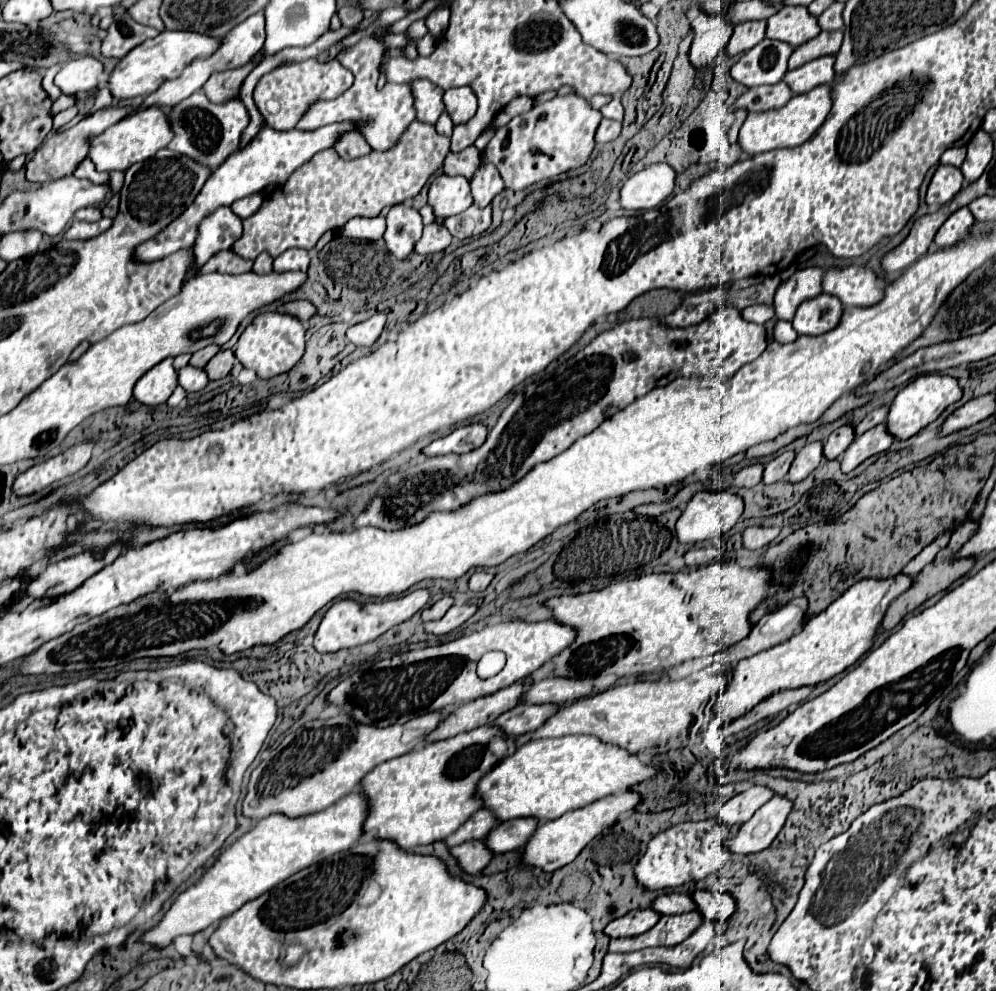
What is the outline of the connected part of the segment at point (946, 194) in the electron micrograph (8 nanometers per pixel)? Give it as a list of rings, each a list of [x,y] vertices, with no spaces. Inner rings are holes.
[[[938,166],[938,170],[934,172],[932,176],[932,182],[928,186],[928,192],[926,192],[926,202],[932,206],[932,204],[946,204],[950,202],[962,188],[962,172],[960,168],[954,168],[954,166]]]

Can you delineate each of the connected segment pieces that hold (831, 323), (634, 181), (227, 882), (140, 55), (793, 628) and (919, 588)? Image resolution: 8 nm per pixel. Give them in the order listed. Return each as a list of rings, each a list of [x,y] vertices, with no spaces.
[[[820,294],[798,308],[792,326],[800,336],[820,336],[838,326],[842,312],[844,306],[836,296]]]
[[[652,164],[624,182],[620,206],[624,210],[652,210],[672,194],[674,182],[676,174],[668,164]]]
[[[356,790],[318,814],[308,814],[300,818],[272,814],[260,820],[230,848],[222,850],[220,858],[202,874],[196,884],[188,886],[184,892],[178,894],[162,920],[154,928],[144,932],[142,942],[154,950],[162,950],[182,934],[202,932],[210,924],[242,908],[248,900],[254,900],[266,890],[284,882],[288,876],[350,848],[362,836],[362,822],[366,814],[366,798]]]
[[[164,30],[156,38],[142,42],[138,48],[132,48],[112,70],[108,78],[108,86],[114,100],[128,100],[134,96],[146,96],[156,92],[166,80],[174,80],[182,74],[182,70],[198,56],[210,56],[216,52],[220,40],[210,38],[196,32],[170,32]]]
[[[794,598],[782,608],[778,608],[772,614],[766,614],[752,630],[750,634],[740,640],[738,644],[726,648],[722,652],[722,662],[724,664],[738,664],[738,660],[750,658],[762,650],[768,650],[776,644],[786,642],[792,638],[796,632],[800,632],[804,624],[804,610],[806,610],[806,598]]]
[[[968,520],[968,522],[964,522],[962,526],[958,526],[958,528],[952,532],[952,538],[950,538],[948,546],[946,546],[944,550],[940,550],[940,552],[936,554],[936,558],[934,558],[928,566],[924,566],[924,570],[922,570],[918,576],[912,578],[912,586],[910,586],[906,592],[902,592],[898,598],[892,600],[892,604],[890,604],[888,610],[886,610],[884,620],[882,620],[882,624],[880,624],[880,630],[892,630],[904,616],[908,616],[910,612],[914,612],[920,604],[924,604],[924,600],[928,600],[928,598],[932,598],[934,594],[946,590],[954,580],[958,580],[960,576],[964,576],[964,574],[974,566],[974,558],[952,560],[952,556],[964,546],[964,542],[970,540],[970,536],[974,534],[974,530],[976,530],[976,524],[974,524],[972,520]]]

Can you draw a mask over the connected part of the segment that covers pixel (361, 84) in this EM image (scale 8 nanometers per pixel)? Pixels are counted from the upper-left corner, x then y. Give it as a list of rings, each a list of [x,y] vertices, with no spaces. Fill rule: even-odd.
[[[364,36],[358,44],[354,44],[352,48],[342,50],[336,60],[342,66],[348,66],[348,70],[352,70],[354,74],[354,84],[338,98],[334,100],[316,100],[314,104],[310,104],[310,108],[304,112],[302,120],[298,120],[296,128],[298,130],[316,130],[320,126],[326,124],[334,124],[334,122],[344,122],[344,120],[366,120],[366,140],[372,146],[372,150],[390,150],[398,138],[404,134],[404,130],[408,128],[408,124],[412,124],[412,120],[416,118],[414,112],[414,96],[412,96],[412,88],[410,84],[384,84],[382,88],[378,88],[378,68],[380,68],[380,58],[382,58],[382,42],[374,36]]]

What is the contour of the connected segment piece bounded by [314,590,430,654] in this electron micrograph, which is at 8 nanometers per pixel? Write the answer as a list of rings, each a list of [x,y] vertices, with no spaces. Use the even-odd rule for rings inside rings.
[[[414,590],[406,596],[398,596],[398,598],[388,598],[388,600],[380,600],[380,602],[368,602],[368,604],[356,604],[352,600],[342,600],[338,604],[334,604],[322,618],[316,636],[314,636],[314,648],[322,654],[326,652],[338,652],[342,648],[330,648],[330,646],[360,646],[366,642],[376,640],[378,636],[382,636],[384,632],[388,632],[392,626],[410,620],[418,610],[422,610],[426,606],[426,602],[430,600],[428,590]]]

